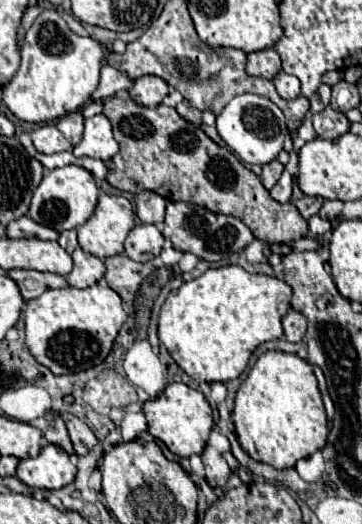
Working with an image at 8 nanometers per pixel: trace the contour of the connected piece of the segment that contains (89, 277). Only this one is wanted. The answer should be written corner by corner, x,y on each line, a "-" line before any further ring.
80,247
74,249
72,259
74,259
74,269
66,275
66,281
70,287
86,289
86,287
94,285
96,281
100,281
106,273
104,261
100,257
94,257
94,255
82,251

